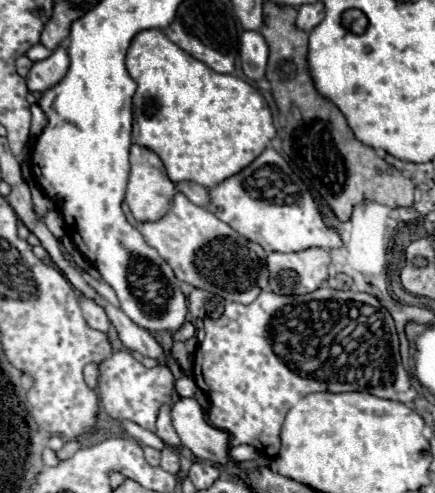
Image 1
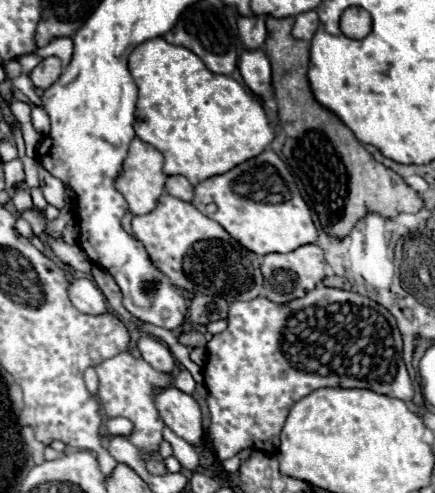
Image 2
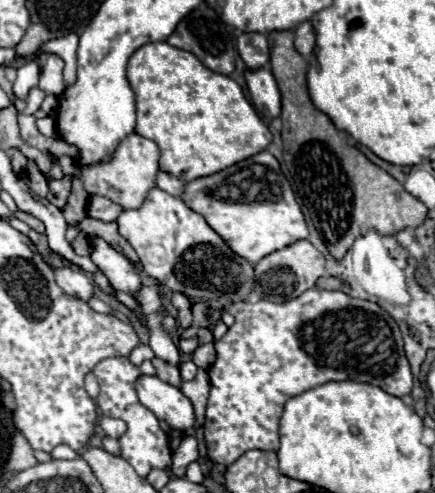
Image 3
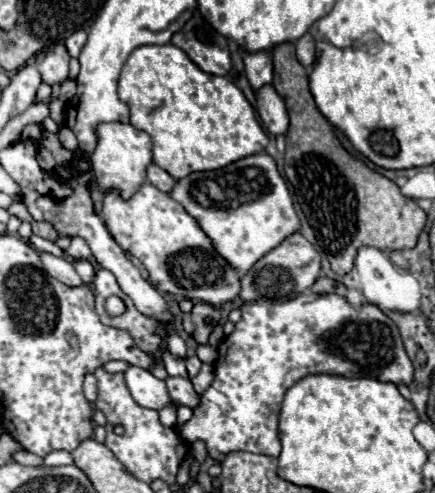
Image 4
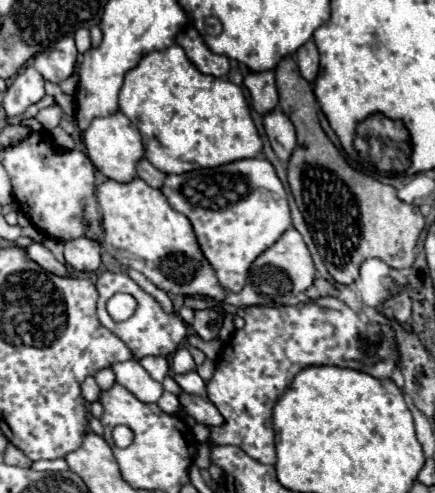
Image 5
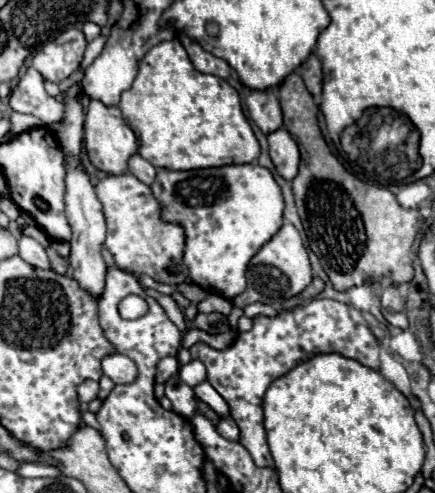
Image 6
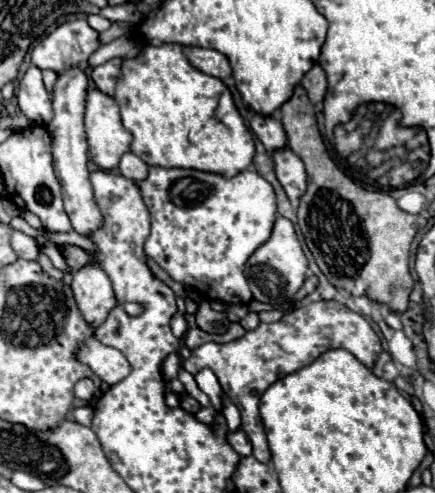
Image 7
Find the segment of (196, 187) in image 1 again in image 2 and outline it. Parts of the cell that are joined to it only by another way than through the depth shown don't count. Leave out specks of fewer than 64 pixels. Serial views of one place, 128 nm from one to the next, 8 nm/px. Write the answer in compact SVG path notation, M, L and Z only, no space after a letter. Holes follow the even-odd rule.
M168 176L164 190L172 194L174 198L180 198L184 202L190 202L194 196L194 186L184 178L184 176Z

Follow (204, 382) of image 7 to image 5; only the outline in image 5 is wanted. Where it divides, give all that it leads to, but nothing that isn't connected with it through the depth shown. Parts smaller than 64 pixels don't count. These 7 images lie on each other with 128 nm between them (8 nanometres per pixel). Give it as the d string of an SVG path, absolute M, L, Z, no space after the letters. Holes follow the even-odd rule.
M178 348L176 354L172 356L172 370L174 374L184 374L184 372L194 372L198 366L192 358L192 354L186 348Z

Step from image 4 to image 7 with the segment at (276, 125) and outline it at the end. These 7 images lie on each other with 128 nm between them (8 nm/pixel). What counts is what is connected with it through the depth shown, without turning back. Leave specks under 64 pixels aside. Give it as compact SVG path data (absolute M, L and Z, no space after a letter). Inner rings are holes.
M284 148L282 152L274 152L272 158L276 164L278 182L288 194L288 200L294 206L298 206L300 196L304 194L304 188L306 188L306 172L304 172L302 160L290 148Z

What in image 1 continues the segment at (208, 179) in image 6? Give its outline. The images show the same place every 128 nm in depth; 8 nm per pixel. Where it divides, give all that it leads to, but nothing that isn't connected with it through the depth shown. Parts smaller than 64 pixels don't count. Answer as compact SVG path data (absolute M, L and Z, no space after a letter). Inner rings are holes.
M266 148L250 166L208 192L208 210L244 238L260 244L266 252L298 252L312 246L342 246L338 232L324 226L320 210L304 182L274 148Z

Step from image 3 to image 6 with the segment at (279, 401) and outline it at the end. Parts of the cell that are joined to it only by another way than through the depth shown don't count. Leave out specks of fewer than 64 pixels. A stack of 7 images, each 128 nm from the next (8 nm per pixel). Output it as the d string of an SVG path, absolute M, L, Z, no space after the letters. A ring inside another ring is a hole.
M316 298L304 306L286 310L276 318L254 318L254 328L240 332L238 338L224 350L216 350L204 342L190 348L194 360L200 360L208 370L208 382L220 392L220 396L230 404L230 414L240 428L240 444L250 452L256 466L272 466L272 456L266 444L262 398L268 386L288 374L294 366L310 360L316 354L340 352L360 364L378 370L380 344L366 324L356 324L348 312L348 306L330 300Z

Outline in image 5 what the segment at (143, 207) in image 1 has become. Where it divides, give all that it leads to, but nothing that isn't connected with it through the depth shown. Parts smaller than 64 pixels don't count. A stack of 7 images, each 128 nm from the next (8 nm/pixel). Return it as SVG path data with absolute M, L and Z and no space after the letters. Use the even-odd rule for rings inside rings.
M114 112L104 118L94 118L88 130L84 132L84 144L86 144L86 154L92 160L92 164L98 168L98 172L116 182L130 182L136 176L136 162L144 156L140 132L122 112Z

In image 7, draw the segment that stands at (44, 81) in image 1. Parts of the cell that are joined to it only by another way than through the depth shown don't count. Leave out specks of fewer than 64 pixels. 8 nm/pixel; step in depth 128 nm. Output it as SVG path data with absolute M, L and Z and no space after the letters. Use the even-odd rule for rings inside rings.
M74 20L74 22L64 22L60 24L54 32L50 32L48 36L45 36L32 48L32 64L38 66L40 70L54 70L54 72L62 72L70 66L76 66L76 64L86 64L88 58L100 48L100 34L86 22L86 20Z

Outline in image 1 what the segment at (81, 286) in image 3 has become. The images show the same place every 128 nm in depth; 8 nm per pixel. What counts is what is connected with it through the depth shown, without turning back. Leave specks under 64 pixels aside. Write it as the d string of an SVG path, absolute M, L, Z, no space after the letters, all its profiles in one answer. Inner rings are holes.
M80 296L78 298L78 304L82 308L82 314L86 318L86 322L96 328L96 330L102 330L102 332L108 332L108 326L110 326L110 320L104 312L104 308L100 308L100 304L96 304L94 300L88 300L86 296Z

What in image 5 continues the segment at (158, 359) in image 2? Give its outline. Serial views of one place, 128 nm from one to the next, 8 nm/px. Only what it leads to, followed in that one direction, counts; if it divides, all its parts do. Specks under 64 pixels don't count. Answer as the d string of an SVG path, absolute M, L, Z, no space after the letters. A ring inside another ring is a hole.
M182 394L180 404L200 424L206 424L206 426L220 426L220 424L224 424L224 416L220 416L218 408L210 400L206 400L206 398L192 396L192 394Z

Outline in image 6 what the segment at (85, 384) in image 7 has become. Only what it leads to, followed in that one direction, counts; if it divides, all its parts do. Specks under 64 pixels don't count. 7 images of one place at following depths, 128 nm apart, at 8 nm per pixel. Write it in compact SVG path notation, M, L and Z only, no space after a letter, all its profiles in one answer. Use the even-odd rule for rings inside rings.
M86 380L78 386L78 396L80 396L80 402L90 402L98 396L98 382L94 380Z

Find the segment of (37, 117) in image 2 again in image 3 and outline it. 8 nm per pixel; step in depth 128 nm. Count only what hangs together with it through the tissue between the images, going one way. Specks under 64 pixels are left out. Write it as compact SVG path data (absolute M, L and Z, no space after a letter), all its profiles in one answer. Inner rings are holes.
M46 116L42 120L36 120L36 126L38 126L38 130L44 136L56 136L56 122L54 122L52 116Z

